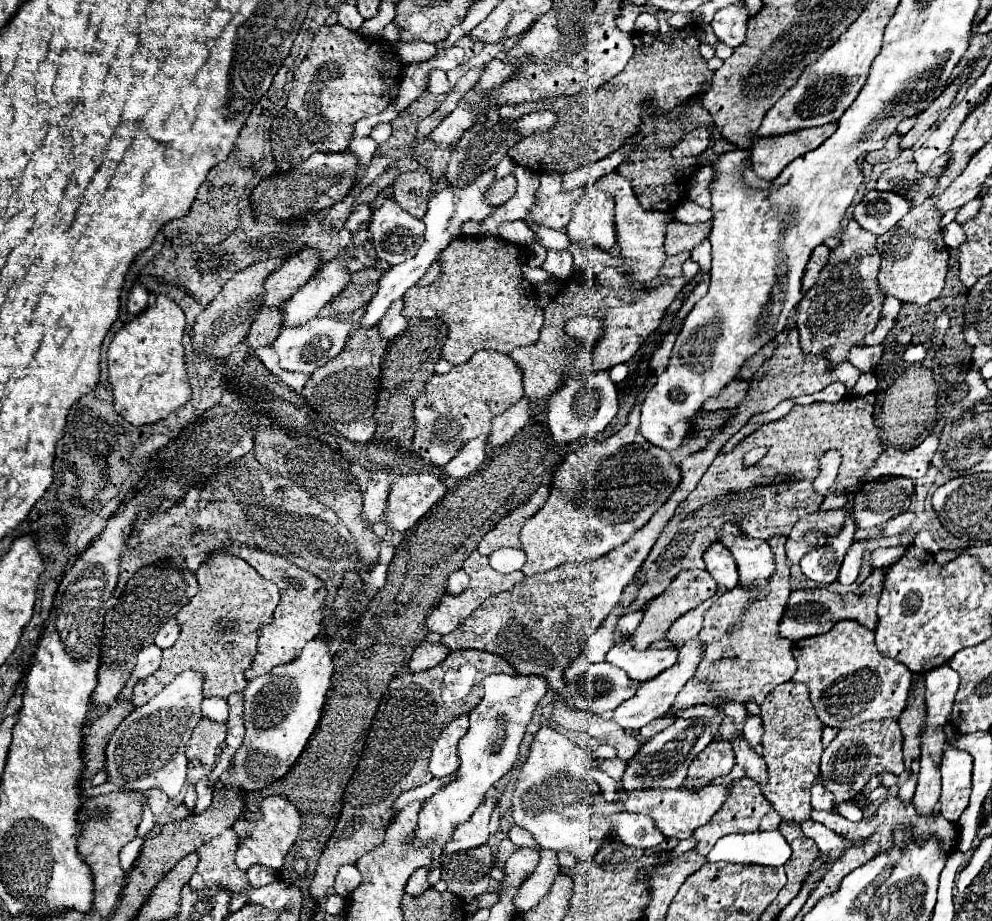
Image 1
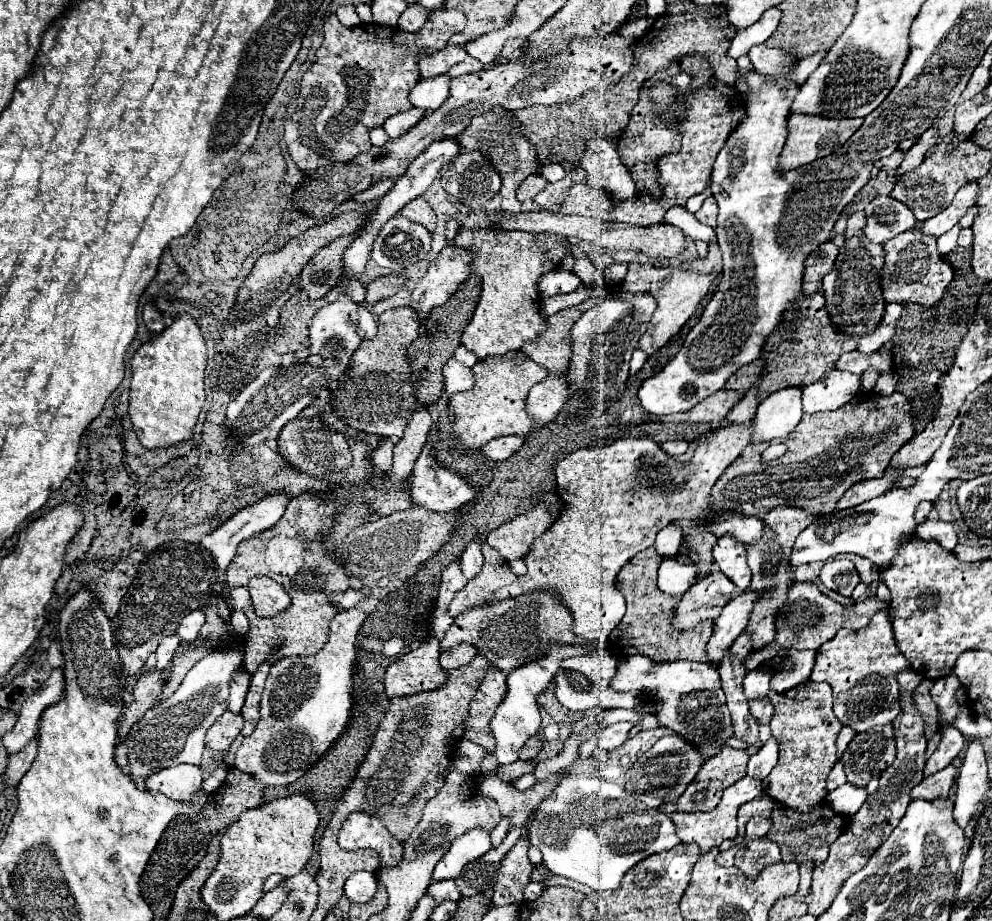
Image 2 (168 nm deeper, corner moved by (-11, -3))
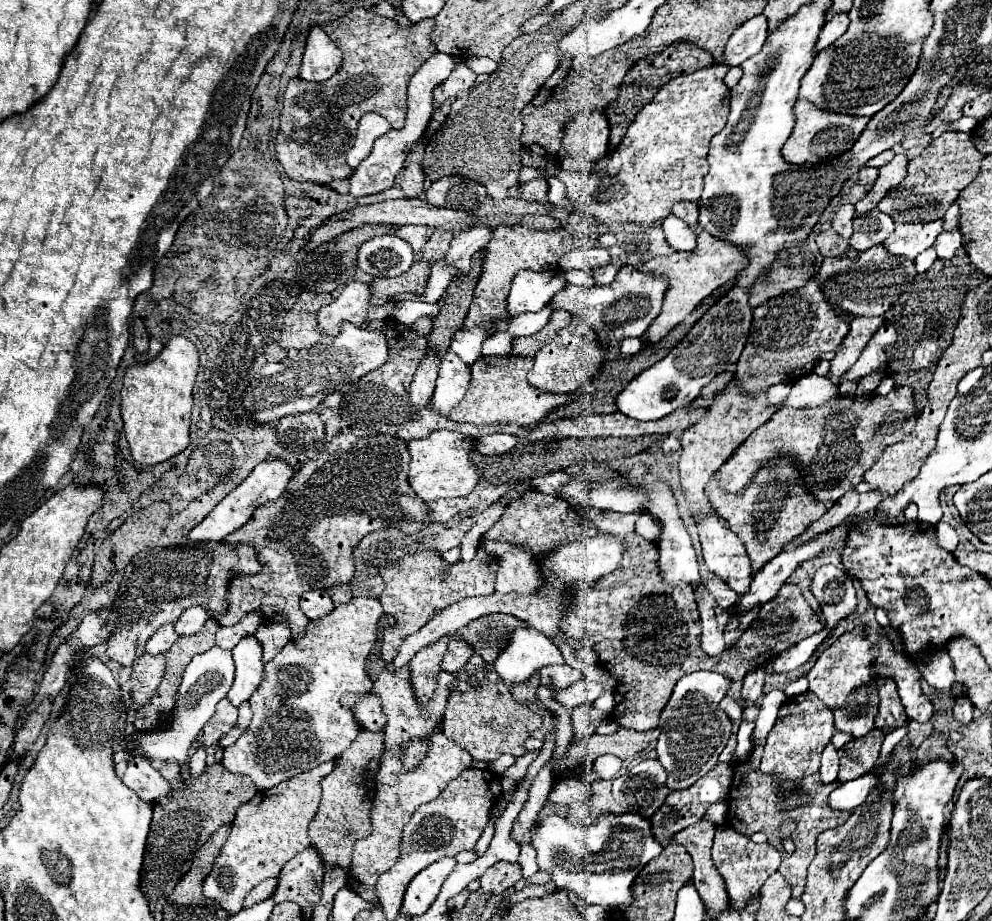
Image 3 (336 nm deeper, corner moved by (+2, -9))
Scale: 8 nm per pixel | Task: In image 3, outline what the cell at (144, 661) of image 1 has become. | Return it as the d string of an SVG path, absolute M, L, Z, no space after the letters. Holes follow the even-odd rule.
M166 623L166 625L162 625L162 627L150 637L150 641L146 643L146 653L150 653L150 655L166 653L176 639L178 639L178 635L176 635L176 631L174 631L174 625L172 625L172 623Z

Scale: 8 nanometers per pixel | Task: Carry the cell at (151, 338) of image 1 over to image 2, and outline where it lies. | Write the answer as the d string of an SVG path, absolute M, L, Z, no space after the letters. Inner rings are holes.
M187 313L175 315L173 323L155 335L151 341L143 343L137 353L131 357L131 391L129 391L129 417L139 441L149 447L167 447L185 439L193 437L193 425L197 415L205 403L205 389L203 389L203 375L207 365L207 347L201 337L201 331L195 319Z

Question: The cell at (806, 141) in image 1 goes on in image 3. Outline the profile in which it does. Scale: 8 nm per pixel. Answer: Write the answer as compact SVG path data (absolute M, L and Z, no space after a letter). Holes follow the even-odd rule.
M798 99L794 111L796 111L796 127L794 127L794 133L790 135L790 139L786 141L786 145L782 147L782 155L788 163L800 163L800 165L830 161L834 157L850 151L854 141L858 141L858 137L862 135L862 131L866 129L866 125L870 121L870 117L824 111L806 99Z

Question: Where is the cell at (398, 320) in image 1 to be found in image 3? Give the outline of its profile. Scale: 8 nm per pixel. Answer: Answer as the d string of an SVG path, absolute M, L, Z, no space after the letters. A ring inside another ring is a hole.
M476 225L472 229L462 231L460 235L456 235L452 239L450 253L448 253L448 257L444 261L456 265L458 273L470 269L474 253L478 253L482 247L488 245L488 241L492 239L492 233L494 233L494 227L488 229L486 225Z

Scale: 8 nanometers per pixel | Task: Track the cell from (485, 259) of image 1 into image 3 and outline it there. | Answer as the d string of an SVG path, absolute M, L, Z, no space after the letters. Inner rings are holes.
M500 225L494 231L494 237L490 239L488 247L484 249L488 255L484 259L484 269L480 275L480 281L474 289L474 299L468 311L468 317L464 321L464 329L472 329L480 323L494 323L496 319L506 317L506 299L512 285L512 277L524 269L535 272L562 271L558 267L558 259L564 257L568 251L578 247L578 239L570 235L564 227L558 229L530 229L524 225Z

